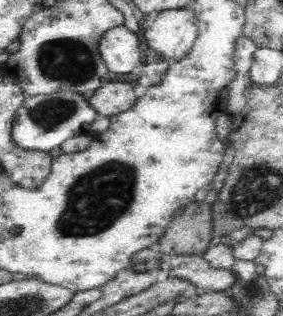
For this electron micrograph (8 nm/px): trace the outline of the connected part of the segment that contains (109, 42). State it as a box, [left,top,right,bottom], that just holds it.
[100,26,141,73]

